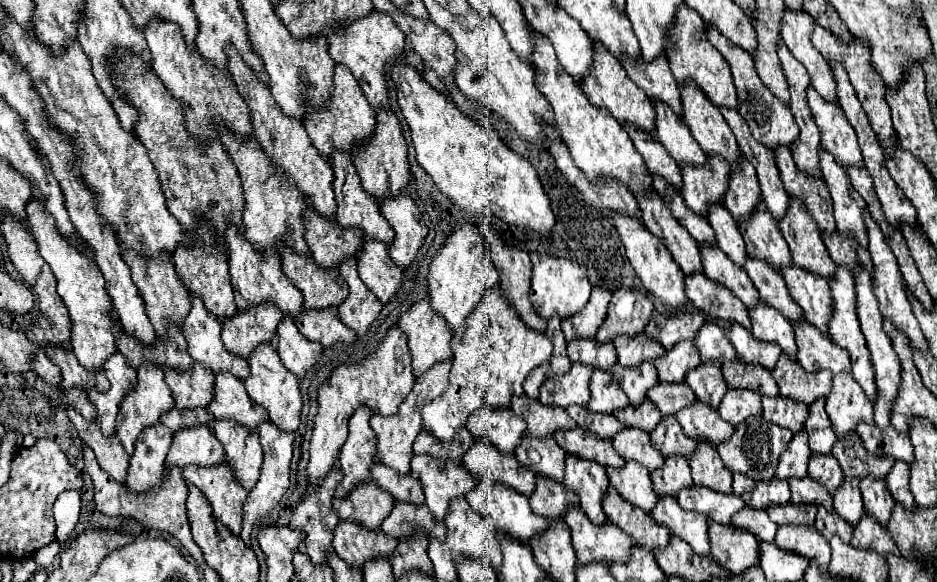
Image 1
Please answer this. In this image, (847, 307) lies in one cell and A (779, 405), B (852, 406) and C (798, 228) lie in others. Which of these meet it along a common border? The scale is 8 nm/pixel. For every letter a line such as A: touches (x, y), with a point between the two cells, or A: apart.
A: apart
B: touches (861, 388)
C: touches (834, 274)

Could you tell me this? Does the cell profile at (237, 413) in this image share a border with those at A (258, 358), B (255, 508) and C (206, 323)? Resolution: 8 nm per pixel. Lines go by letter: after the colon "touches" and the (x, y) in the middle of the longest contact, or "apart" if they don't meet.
A: touches (255, 401)
B: touches (260, 424)
C: touches (231, 374)

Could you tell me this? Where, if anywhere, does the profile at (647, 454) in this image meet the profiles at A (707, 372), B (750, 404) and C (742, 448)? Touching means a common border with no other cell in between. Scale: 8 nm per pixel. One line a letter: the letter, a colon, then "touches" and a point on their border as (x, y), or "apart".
A: apart
B: apart
C: apart

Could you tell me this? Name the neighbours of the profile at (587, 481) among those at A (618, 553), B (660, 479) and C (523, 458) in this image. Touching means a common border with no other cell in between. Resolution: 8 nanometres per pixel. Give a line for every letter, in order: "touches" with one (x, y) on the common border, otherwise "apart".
A: touches (588, 518)
B: apart
C: touches (564, 469)

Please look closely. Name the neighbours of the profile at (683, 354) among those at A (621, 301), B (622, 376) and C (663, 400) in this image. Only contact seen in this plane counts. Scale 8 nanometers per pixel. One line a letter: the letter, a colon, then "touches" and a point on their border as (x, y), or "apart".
A: apart
B: touches (656, 372)
C: touches (671, 383)

